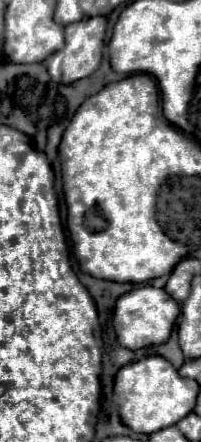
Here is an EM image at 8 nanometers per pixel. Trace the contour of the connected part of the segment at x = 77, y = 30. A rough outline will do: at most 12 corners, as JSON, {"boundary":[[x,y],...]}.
{"boundary":[[105,18],[65,26],[45,66],[61,84],[91,76],[103,58]]}

